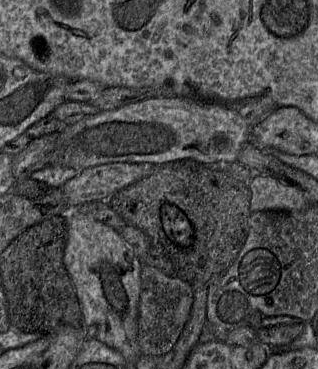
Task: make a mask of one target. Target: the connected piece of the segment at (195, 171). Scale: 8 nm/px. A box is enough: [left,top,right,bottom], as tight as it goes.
[107,160,251,287]

